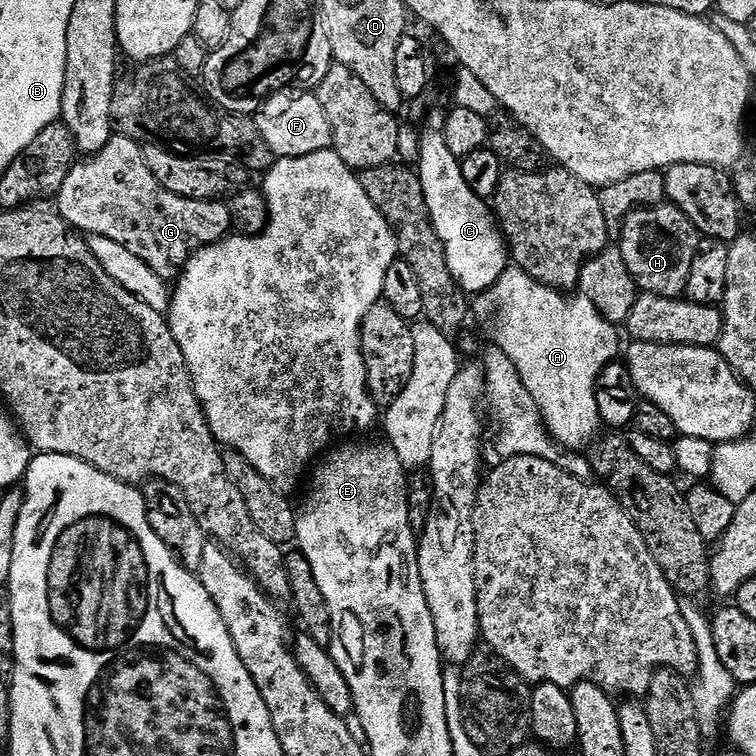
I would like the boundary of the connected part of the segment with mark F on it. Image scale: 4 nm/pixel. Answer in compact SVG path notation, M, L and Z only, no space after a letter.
M293 86L276 92L260 105L260 111L255 113L254 119L262 138L266 138L267 146L277 158L305 156L332 148L330 118L326 118L326 110L322 110L322 102L318 102L315 91Z

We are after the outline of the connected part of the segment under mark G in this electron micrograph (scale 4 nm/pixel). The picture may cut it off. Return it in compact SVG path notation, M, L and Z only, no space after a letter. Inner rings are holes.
M113 135L100 152L93 152L82 160L72 165L55 195L55 211L77 233L105 236L110 242L118 242L162 277L171 277L171 272L183 269L199 248L216 244L233 231L227 203L187 200L170 194L154 178L150 166L146 166L144 148L135 140Z

